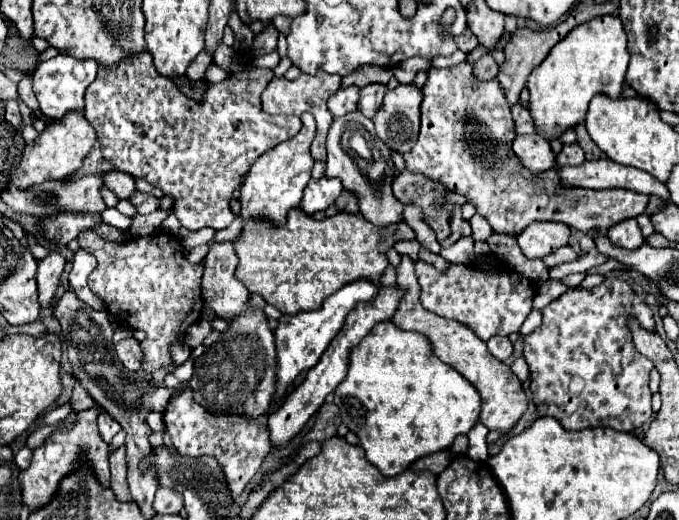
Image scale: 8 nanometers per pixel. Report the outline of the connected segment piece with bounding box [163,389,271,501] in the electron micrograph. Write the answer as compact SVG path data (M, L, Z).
M183 389L175 393L163 413L163 421L171 435L171 443L183 457L203 457L211 455L219 461L227 477L227 487L231 493L231 501L247 487L251 477L261 467L265 455L271 451L269 429L267 429L267 413L263 417L243 417L243 415L213 415L207 413L199 403L195 403L191 389Z

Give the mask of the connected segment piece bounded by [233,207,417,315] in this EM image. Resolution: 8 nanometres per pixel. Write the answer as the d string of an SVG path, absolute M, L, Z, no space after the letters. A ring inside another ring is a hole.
M295 207L283 225L271 225L263 219L249 217L239 237L233 241L233 249L239 257L235 277L249 293L261 295L285 315L315 311L329 295L355 279L365 277L379 283L381 273L389 265L385 251L399 239L415 237L417 233L405 221L379 229L363 215L349 215L343 211L335 217L315 221L303 213L303 209ZM383 231L387 231L387 237L381 237Z

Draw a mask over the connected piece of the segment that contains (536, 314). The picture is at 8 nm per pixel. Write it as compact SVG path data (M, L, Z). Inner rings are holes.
M533 309L533 311L529 313L529 317L525 319L523 327L519 329L519 335L521 335L521 337L527 337L527 335L533 333L539 325L541 325L541 309Z

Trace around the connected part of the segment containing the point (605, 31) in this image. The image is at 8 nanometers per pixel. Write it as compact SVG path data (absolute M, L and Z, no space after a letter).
M599 15L577 25L529 75L529 111L535 119L537 133L545 139L557 139L565 129L571 129L585 119L587 105L595 93L619 97L627 65L627 35L619 15Z

